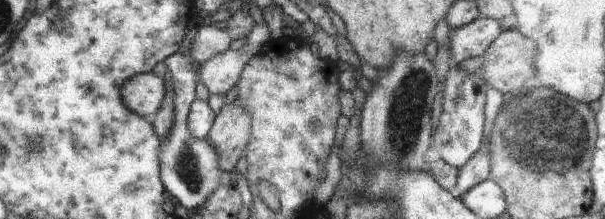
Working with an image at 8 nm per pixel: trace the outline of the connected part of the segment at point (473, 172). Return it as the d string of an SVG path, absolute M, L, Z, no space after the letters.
M491 142L487 146L482 144L478 148L478 152L472 154L472 158L466 161L466 164L459 169L458 184L455 186L451 193L460 199L464 192L468 192L472 186L480 184L480 182L490 178L491 172L491 156L492 146Z

